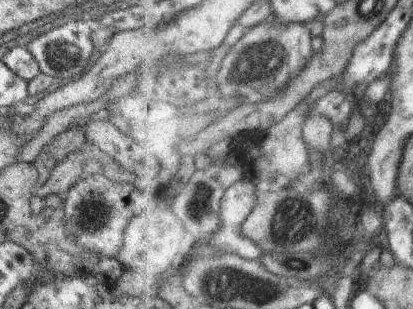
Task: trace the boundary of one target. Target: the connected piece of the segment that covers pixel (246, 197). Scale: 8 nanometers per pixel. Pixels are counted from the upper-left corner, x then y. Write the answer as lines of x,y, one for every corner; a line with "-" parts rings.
245,175
226,192
220,210
222,223
210,240
213,246
249,260
263,258
263,247
245,234
245,224
258,203
260,187

